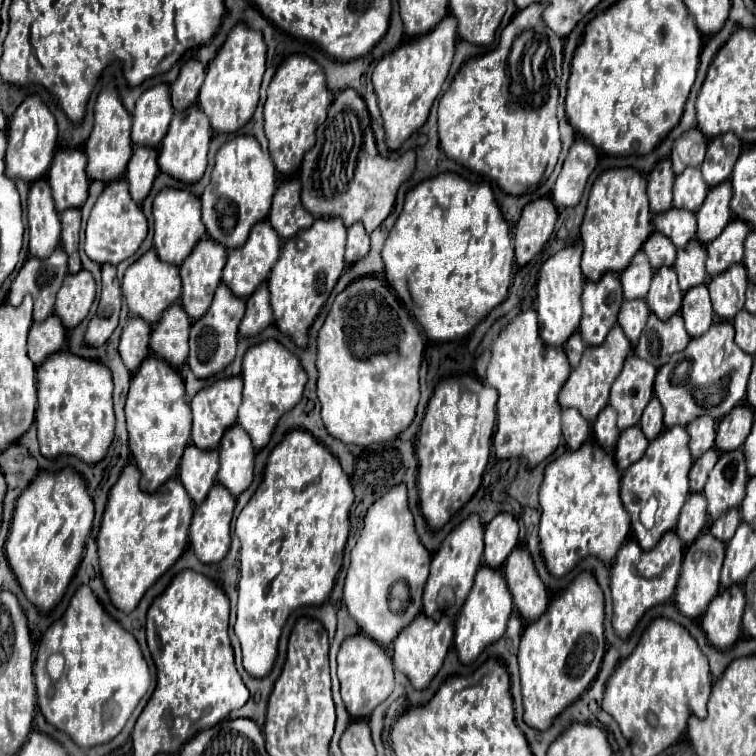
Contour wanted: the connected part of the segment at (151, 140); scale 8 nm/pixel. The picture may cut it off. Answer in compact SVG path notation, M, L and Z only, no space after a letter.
M155 85L147 89L133 111L133 143L145 147L159 147L165 131L169 129L173 107L169 103L169 87Z

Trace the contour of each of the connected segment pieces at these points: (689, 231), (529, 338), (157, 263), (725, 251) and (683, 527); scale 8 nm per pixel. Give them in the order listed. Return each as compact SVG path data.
M671 209L667 213L655 215L653 225L659 233L667 235L677 249L685 249L687 243L695 239L695 231L697 231L695 213L679 211L679 209Z
M521 311L515 321L511 321L507 327L501 329L497 341L493 343L491 363L487 369L485 383L493 387L499 395L497 399L497 425L493 433L493 451L497 459L521 459L527 463L527 469L535 469L539 463L543 463L549 455L555 453L555 449L561 443L561 407L557 403L557 395L567 381L571 373L571 365L565 359L563 349L547 347L539 339L539 327L537 327L537 313L535 311Z
M151 249L147 251L139 261L135 261L125 277L123 277L123 299L131 311L133 317L141 317L145 319L147 323L155 325L159 323L163 311L167 307L171 307L173 303L179 301L179 295L181 295L181 279L179 279L179 267L177 265L169 265L165 261L161 261L157 257L157 253Z
M733 219L717 239L705 245L709 279L743 261L743 241L749 231L749 223L745 223L743 219Z
M691 493L681 509L677 535L685 545L689 545L703 533L705 525L707 525L707 501L701 493Z

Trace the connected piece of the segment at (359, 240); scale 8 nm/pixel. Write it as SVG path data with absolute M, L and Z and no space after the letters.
M353 223L347 229L347 249L345 249L345 261L357 263L359 259L363 259L369 251L369 235L365 231L365 227L361 223Z

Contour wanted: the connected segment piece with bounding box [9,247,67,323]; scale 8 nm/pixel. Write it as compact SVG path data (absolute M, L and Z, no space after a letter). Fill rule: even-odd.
M61 247L43 261L29 257L11 285L9 303L17 307L21 305L25 295L31 295L35 301L33 321L41 323L41 319L47 319L53 313L55 295L61 289L65 275L67 275L67 255Z

